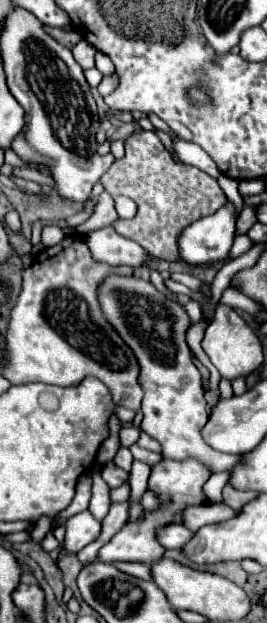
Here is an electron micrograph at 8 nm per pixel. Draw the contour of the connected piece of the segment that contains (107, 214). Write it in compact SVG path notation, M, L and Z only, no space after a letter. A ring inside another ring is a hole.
M104 191L100 197L98 197L98 205L96 205L96 209L94 209L94 215L86 221L86 223L82 223L82 225L78 225L78 227L72 227L72 229L68 229L66 233L74 233L74 231L78 231L78 233L90 233L90 231L96 231L96 229L102 229L102 227L112 227L116 221L118 221L120 217L118 217L118 213L116 213L116 209L114 209L114 201L112 201L112 197Z

